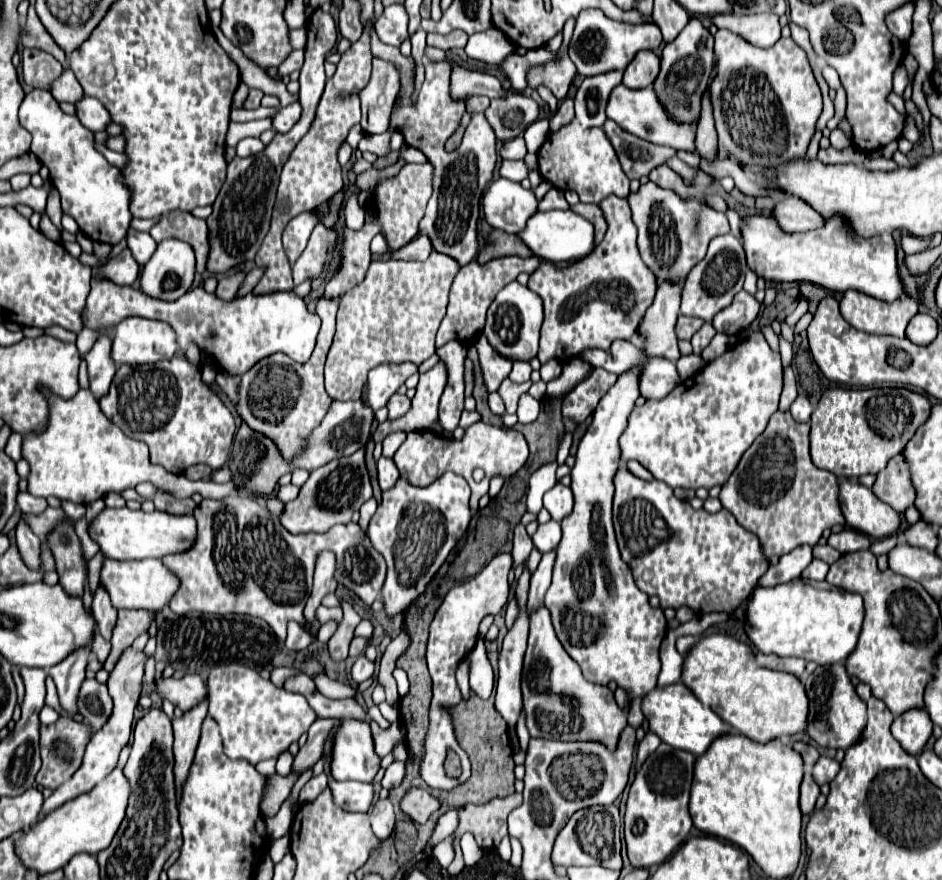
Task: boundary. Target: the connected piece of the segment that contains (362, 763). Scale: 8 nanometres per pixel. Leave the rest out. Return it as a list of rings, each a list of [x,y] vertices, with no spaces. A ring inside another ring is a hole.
[[[344,719],[332,749],[332,777],[336,781],[362,781],[372,783],[380,771],[380,757],[370,739],[370,725],[364,721]]]

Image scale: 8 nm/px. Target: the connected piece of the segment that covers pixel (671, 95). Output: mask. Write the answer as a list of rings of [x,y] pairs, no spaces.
[[[692,17],[690,23],[682,29],[682,33],[672,43],[664,45],[662,63],[660,63],[662,67],[658,79],[654,81],[654,89],[662,105],[676,121],[682,123],[698,121],[700,99],[710,79],[712,61],[714,61],[714,35],[708,31],[708,27],[704,27],[704,23],[698,17]]]

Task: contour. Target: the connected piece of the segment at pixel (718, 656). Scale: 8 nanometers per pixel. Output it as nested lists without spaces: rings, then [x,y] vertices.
[[[730,635],[700,639],[684,659],[682,681],[702,703],[752,741],[768,743],[778,737],[806,733],[810,701],[804,683],[796,675],[756,667],[754,651]]]

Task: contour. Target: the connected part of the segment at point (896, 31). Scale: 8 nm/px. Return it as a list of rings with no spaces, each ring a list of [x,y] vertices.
[[[914,1],[904,3],[902,7],[898,7],[898,11],[886,15],[886,25],[890,33],[902,41],[908,41],[912,33],[912,13],[914,13]]]

